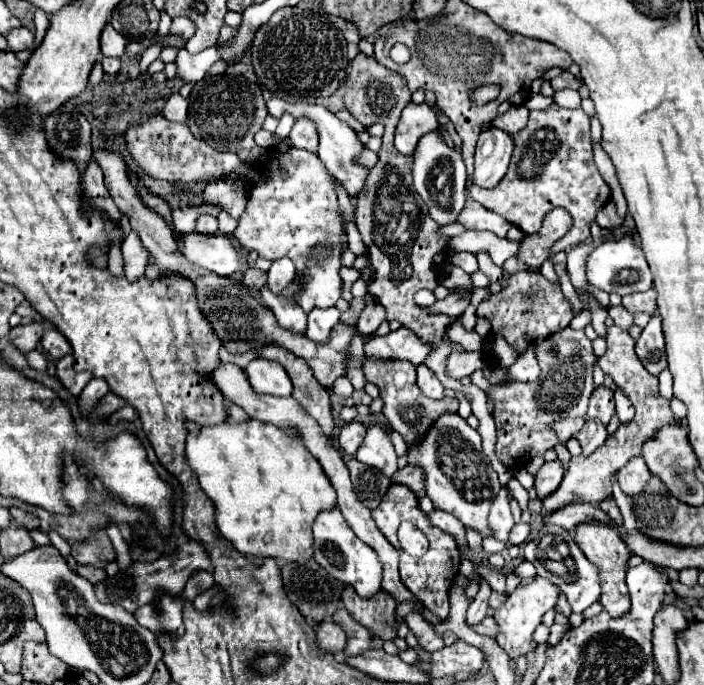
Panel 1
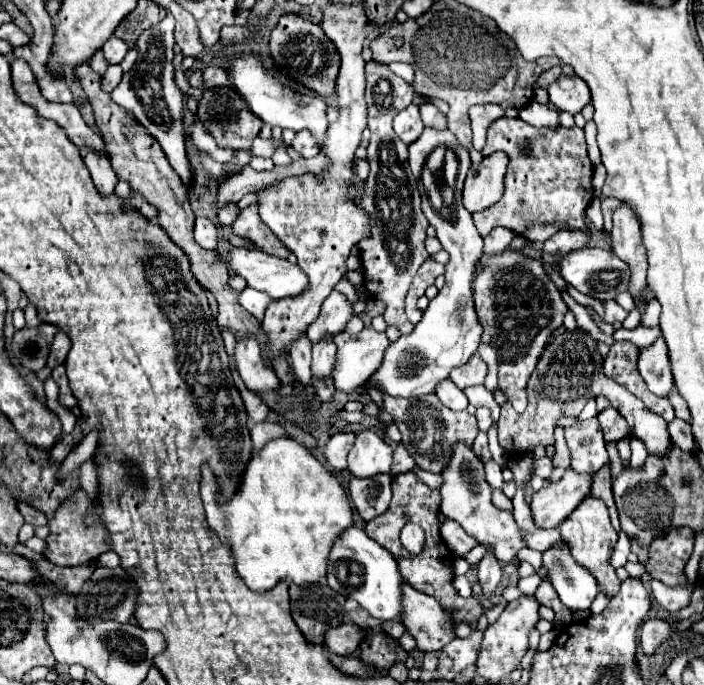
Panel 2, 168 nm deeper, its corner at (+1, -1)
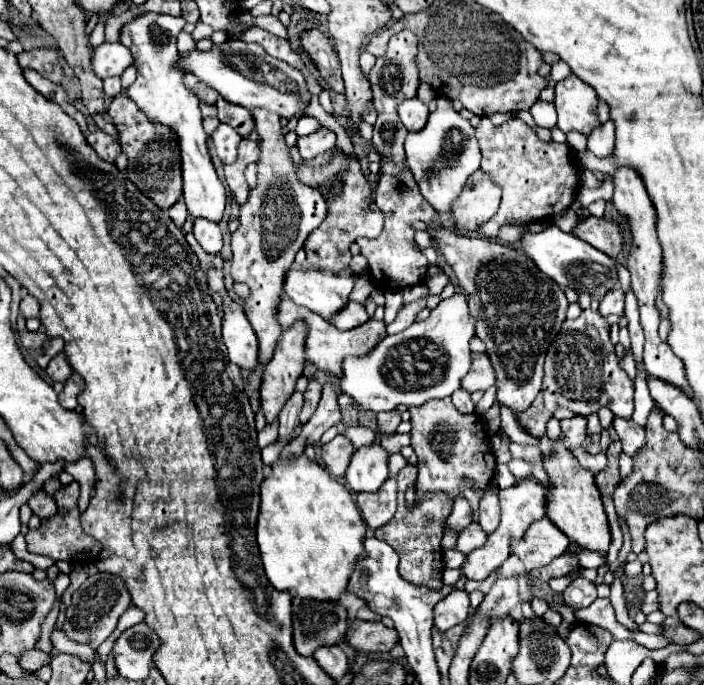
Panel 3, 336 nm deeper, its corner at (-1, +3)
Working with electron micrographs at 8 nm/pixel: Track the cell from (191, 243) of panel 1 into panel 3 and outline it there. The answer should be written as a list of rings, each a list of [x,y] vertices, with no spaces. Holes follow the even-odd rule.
[[[290,271],[286,277],[284,293],[296,303],[324,317],[332,323],[332,317],[348,305],[348,295],[354,287],[354,275],[350,271],[334,275],[326,271]]]

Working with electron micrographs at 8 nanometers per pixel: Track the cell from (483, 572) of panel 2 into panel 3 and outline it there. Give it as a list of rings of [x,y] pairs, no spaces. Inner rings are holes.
[[[492,487],[484,493],[482,501],[480,501],[480,519],[478,523],[482,525],[482,529],[490,535],[500,521],[500,505],[498,505],[498,489]]]

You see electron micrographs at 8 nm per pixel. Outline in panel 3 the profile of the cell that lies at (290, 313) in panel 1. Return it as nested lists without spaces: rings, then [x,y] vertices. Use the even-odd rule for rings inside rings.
[[[310,379],[308,391],[304,393],[306,401],[304,401],[304,407],[302,407],[302,413],[300,413],[300,425],[308,423],[308,419],[314,415],[314,411],[318,407],[318,401],[320,401],[320,393],[322,393],[322,385],[316,379]]]

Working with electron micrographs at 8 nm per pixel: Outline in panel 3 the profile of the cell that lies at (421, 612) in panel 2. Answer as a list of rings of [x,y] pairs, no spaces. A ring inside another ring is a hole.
[[[452,591],[446,595],[434,609],[434,625],[442,631],[448,631],[454,625],[460,625],[470,615],[470,601],[466,591]]]

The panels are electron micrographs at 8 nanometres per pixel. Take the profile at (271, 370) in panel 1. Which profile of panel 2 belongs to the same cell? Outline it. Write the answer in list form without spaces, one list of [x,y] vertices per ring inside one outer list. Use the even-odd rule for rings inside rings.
[[[244,339],[236,345],[236,369],[252,393],[276,393],[280,389],[280,379],[276,377],[274,369],[258,361],[258,343],[256,339]]]

